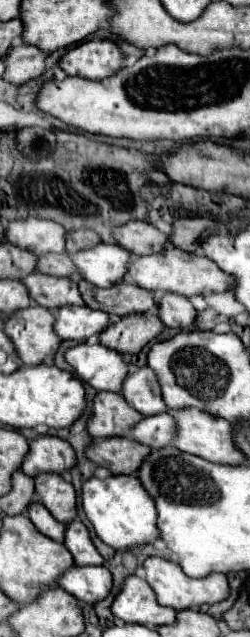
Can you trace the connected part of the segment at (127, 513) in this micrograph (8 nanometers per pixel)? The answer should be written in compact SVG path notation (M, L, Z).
M112 475L106 479L90 477L82 485L82 509L96 535L114 549L130 549L132 545L146 545L158 539L154 501L150 501L150 495L138 485L134 475Z

